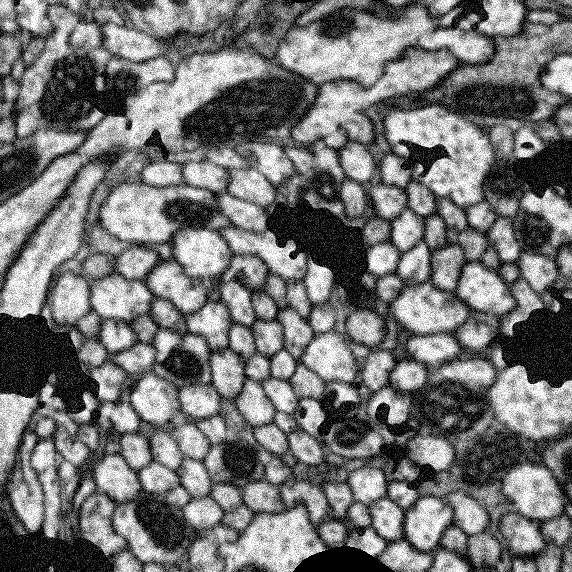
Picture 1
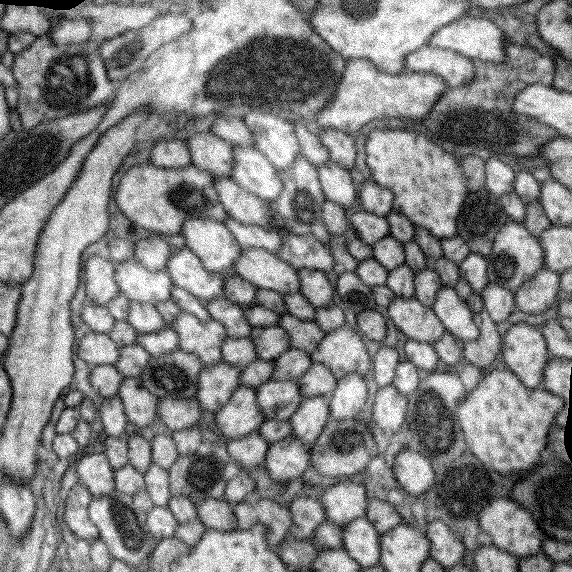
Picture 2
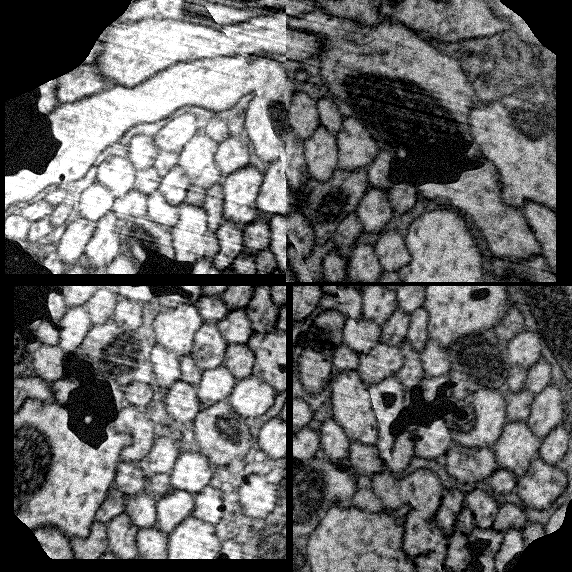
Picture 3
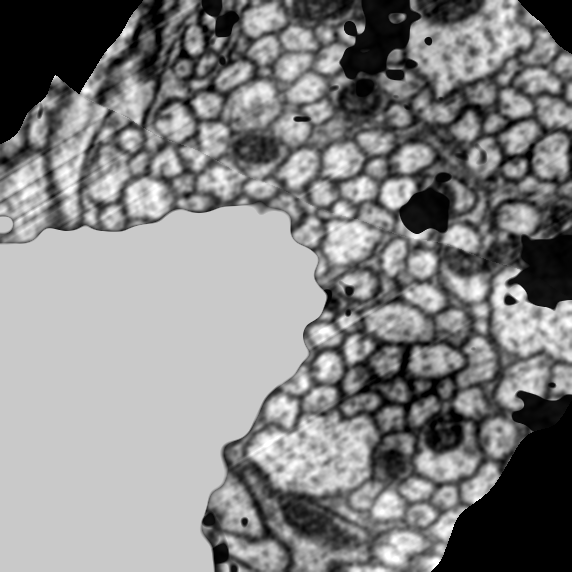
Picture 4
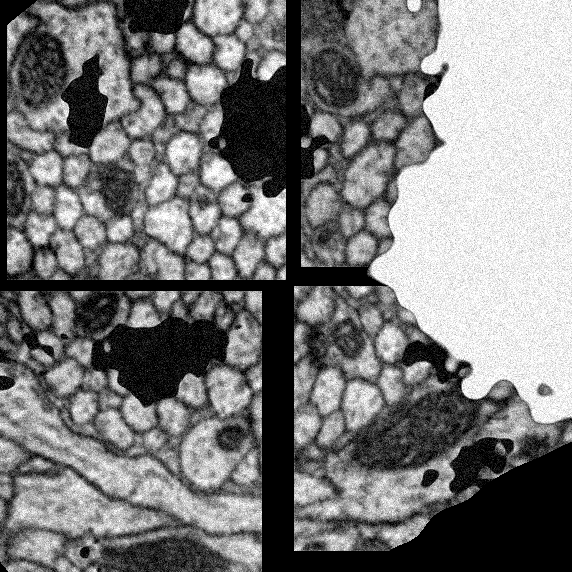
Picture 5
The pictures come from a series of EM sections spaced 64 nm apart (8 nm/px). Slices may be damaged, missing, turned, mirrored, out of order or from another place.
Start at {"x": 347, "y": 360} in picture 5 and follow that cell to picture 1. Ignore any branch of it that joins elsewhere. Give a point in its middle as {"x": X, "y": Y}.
{"x": 319, "y": 188}

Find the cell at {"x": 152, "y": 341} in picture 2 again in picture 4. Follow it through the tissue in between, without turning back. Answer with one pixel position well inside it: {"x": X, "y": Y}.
{"x": 196, "y": 157}

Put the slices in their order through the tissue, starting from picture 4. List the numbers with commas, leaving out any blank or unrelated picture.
4, 1, 2, 3, 5

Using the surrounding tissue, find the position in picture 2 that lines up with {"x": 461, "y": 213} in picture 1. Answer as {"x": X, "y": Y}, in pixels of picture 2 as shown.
{"x": 441, "y": 246}

